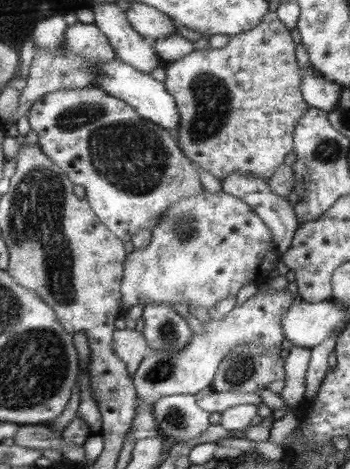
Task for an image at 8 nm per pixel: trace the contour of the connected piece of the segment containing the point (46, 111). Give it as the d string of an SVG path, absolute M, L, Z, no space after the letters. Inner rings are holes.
M66 88L40 98L29 116L46 155L88 192L88 201L118 239L129 242L142 229L151 231L163 211L176 202L201 193L204 185L196 164L182 152L175 137L156 123L142 119L134 108L104 88Z

